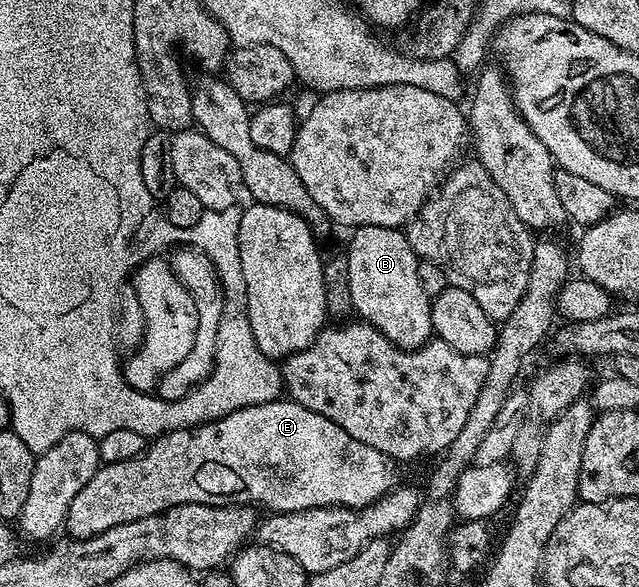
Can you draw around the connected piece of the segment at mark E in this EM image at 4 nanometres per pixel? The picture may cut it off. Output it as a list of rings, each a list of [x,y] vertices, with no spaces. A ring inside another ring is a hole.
[[[277,400],[235,410],[189,430],[161,434],[145,445],[138,458],[103,463],[94,476],[90,476],[90,484],[70,503],[66,530],[75,539],[98,536],[98,532],[106,532],[106,528],[118,528],[118,524],[130,524],[130,520],[142,520],[178,504],[265,506],[266,511],[278,514],[324,506],[359,510],[393,489],[392,466],[378,448],[354,440],[354,436],[338,428],[334,420],[326,420],[326,416],[318,416],[318,412],[310,412],[310,408],[302,408],[297,402]]]

